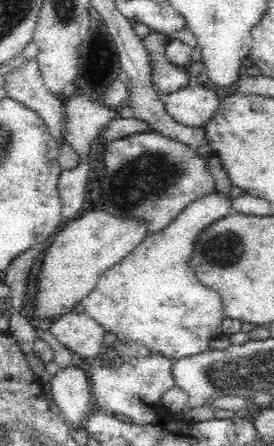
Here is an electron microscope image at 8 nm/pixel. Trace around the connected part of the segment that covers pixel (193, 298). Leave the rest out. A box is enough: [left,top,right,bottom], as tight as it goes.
[81,191,230,360]

